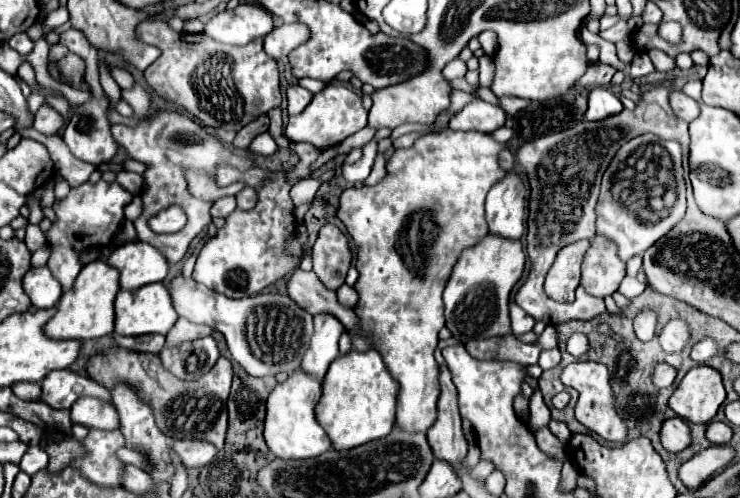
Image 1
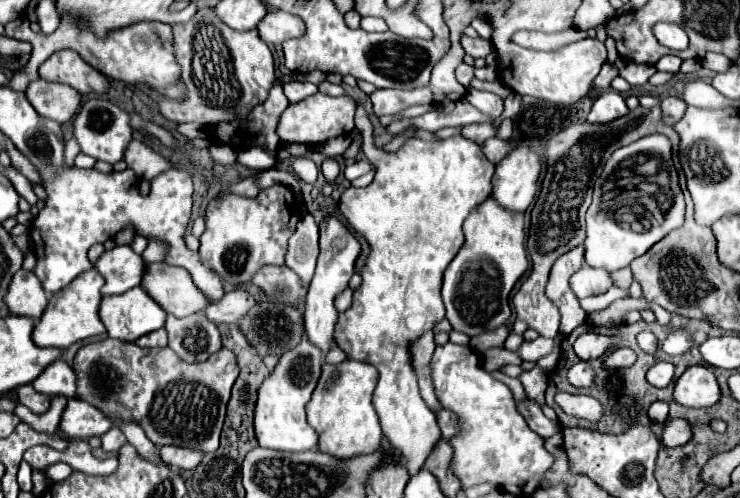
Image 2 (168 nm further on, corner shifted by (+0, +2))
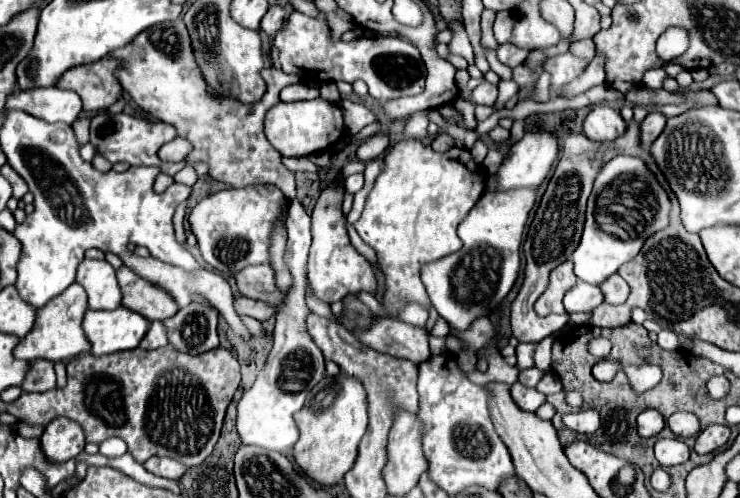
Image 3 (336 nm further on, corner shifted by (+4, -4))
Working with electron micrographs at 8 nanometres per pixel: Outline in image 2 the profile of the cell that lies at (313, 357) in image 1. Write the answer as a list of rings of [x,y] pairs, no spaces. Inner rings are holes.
[[[333,216],[325,218],[319,224],[319,230],[321,230],[321,238],[319,238],[321,254],[319,254],[315,276],[311,280],[309,294],[307,294],[307,304],[305,304],[305,332],[307,332],[307,338],[311,340],[311,344],[315,344],[315,348],[319,348],[323,352],[323,356],[325,356],[329,352],[331,344],[333,344],[333,332],[335,332],[335,324],[337,324],[337,318],[339,318],[339,312],[333,306],[333,300],[335,300],[335,296],[341,290],[347,288],[349,278],[353,274],[353,268],[355,268],[355,260],[357,260],[357,256],[361,252],[361,244]]]

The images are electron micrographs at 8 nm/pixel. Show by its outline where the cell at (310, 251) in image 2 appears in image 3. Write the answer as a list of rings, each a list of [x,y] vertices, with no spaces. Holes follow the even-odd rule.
[[[299,200],[291,202],[287,216],[287,232],[289,240],[285,262],[293,274],[293,288],[287,298],[287,304],[277,316],[277,324],[273,330],[273,350],[269,352],[267,364],[237,404],[237,432],[241,436],[241,442],[275,452],[287,452],[297,442],[299,432],[295,428],[293,414],[303,406],[311,388],[325,374],[323,352],[319,352],[315,342],[305,332],[305,316],[309,314],[309,308],[305,304],[305,274],[307,256],[311,248],[311,216],[303,210]]]

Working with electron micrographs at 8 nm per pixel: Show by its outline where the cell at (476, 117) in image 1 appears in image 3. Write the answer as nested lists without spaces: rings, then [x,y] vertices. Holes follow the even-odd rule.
[[[483,80],[475,90],[473,90],[473,100],[481,106],[491,106],[497,100],[497,86]]]

